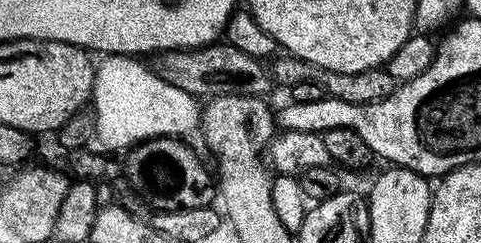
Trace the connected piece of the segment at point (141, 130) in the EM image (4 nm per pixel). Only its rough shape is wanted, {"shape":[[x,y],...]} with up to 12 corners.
{"shape":[[136,56],[95,69],[96,140],[125,151],[200,126],[198,98]]}

